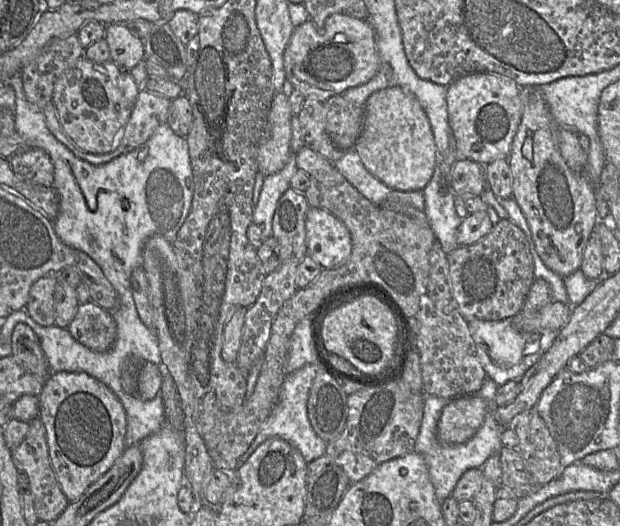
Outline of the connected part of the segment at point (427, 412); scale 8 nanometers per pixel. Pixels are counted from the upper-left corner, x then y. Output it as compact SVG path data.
M488 376L486 377L477 394L484 398L491 408L489 408L484 422L476 434L467 442L459 445L442 444L437 437L439 418L443 408L448 404L450 399L432 395L424 396L423 416L419 434L414 445L414 452L424 458L428 467L430 480L434 486L436 498L441 504L446 498L451 496L458 480L469 469L482 468L486 478L495 484L499 484L500 482L502 470L498 452L502 447L501 433L503 427L497 423L494 416L494 407L498 406L493 405L498 387L492 379Z

